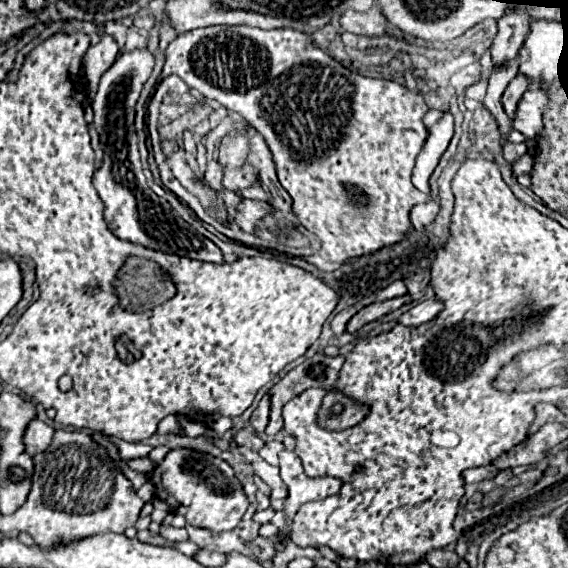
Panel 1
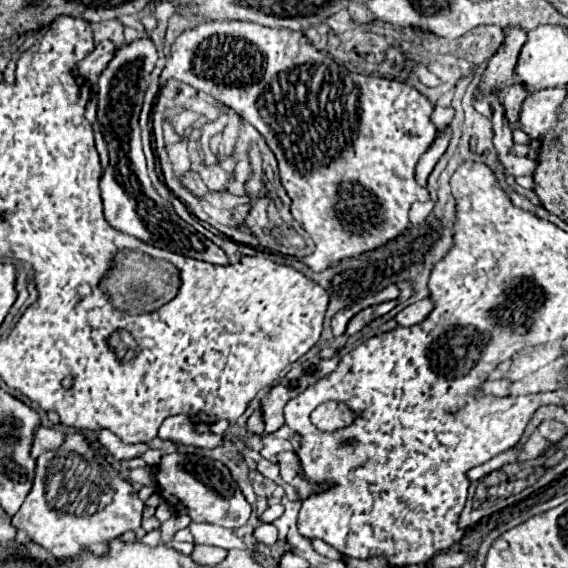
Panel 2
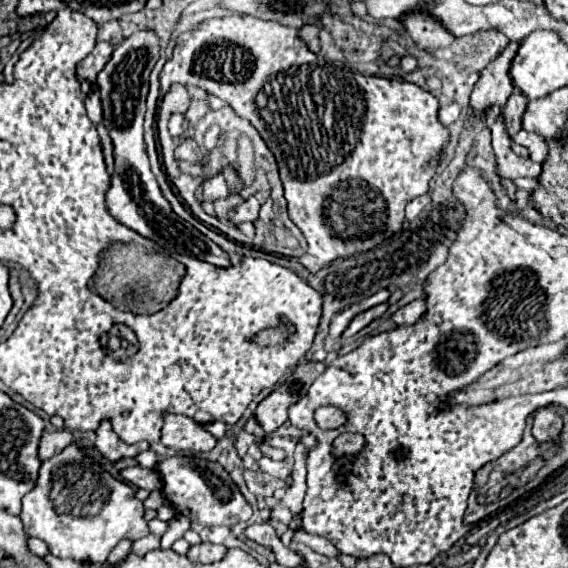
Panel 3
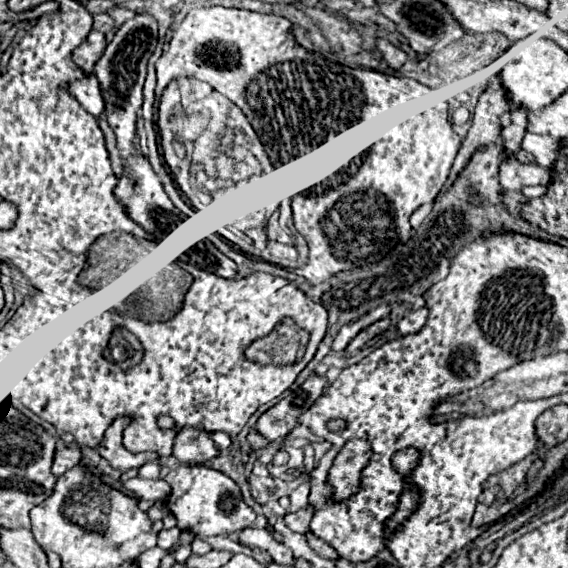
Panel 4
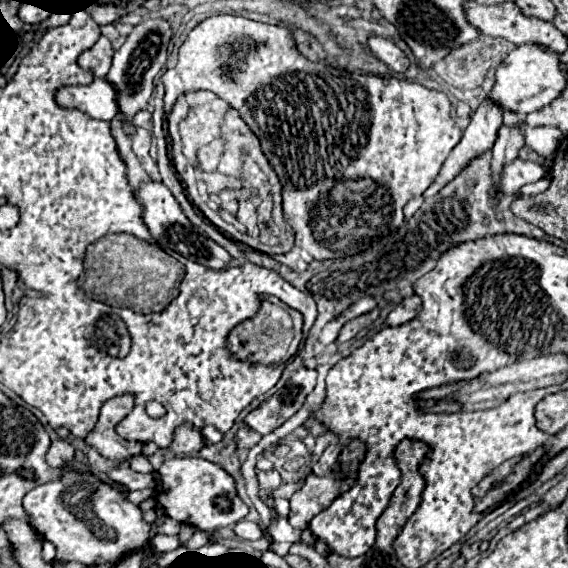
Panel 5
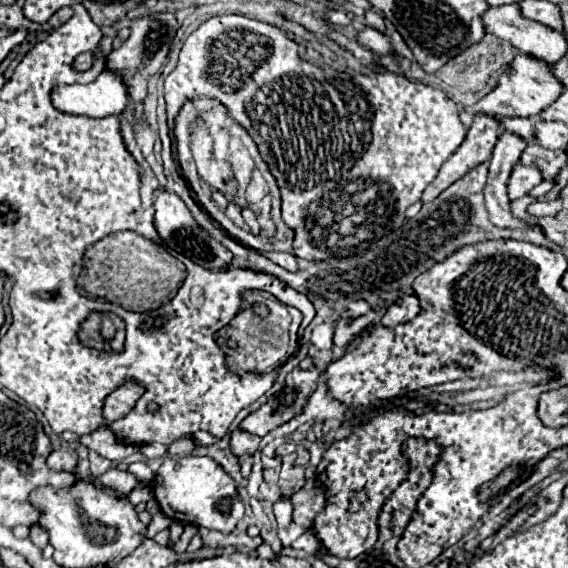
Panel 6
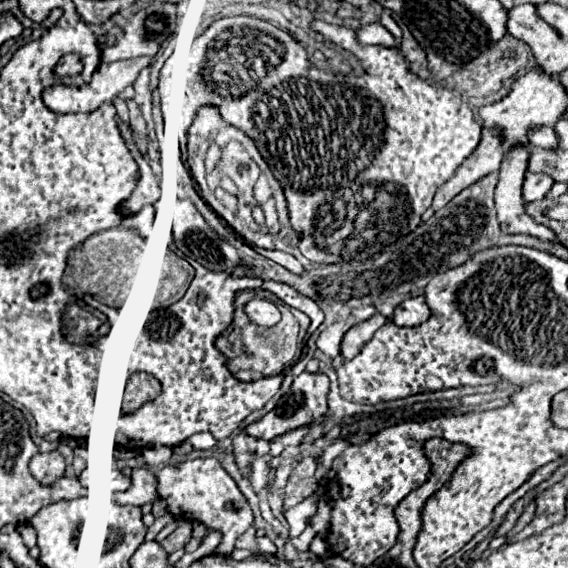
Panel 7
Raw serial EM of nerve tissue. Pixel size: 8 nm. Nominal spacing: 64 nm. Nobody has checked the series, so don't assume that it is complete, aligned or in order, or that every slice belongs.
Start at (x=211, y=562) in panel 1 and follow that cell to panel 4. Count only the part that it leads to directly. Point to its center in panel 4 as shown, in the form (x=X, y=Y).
(x=215, y=560)

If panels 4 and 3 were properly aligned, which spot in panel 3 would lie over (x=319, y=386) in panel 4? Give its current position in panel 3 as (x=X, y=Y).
(x=313, y=377)

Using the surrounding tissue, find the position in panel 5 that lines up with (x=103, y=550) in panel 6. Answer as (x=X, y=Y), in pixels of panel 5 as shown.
(x=103, y=550)

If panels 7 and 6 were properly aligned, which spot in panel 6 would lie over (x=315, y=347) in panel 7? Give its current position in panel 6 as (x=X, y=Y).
(x=304, y=345)

